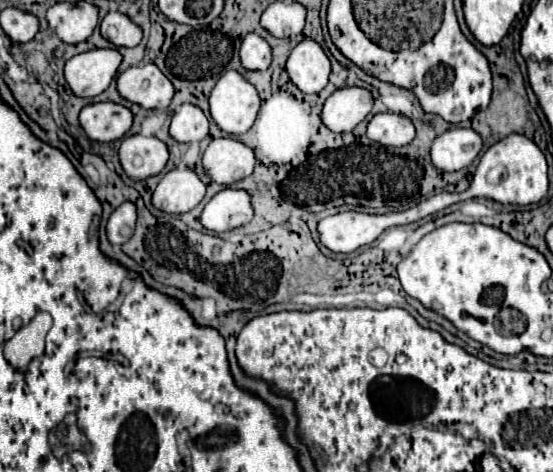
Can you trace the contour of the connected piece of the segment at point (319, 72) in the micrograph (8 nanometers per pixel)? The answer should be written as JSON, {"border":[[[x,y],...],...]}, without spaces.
{"border":[[[305,39],[291,51],[285,69],[291,83],[295,83],[299,91],[319,93],[329,81],[331,63],[313,39]]]}

